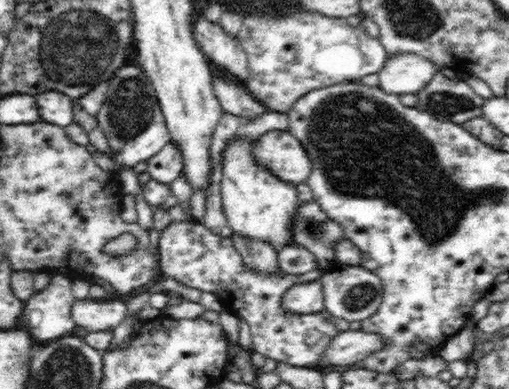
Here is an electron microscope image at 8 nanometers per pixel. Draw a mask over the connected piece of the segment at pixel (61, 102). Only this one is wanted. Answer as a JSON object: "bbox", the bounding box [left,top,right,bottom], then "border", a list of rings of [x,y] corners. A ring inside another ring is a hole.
{"bbox":[35,87,75,127],"border":[[[53,87],[44,88],[35,94],[38,112],[45,122],[65,127],[73,123],[73,104],[75,99],[59,92]]]}

